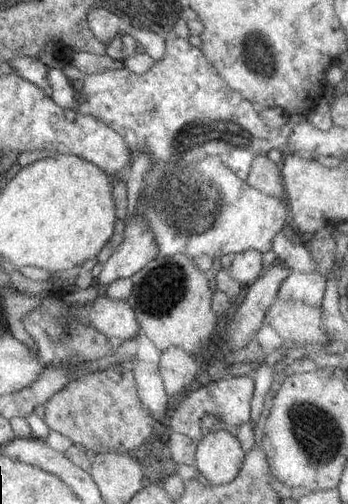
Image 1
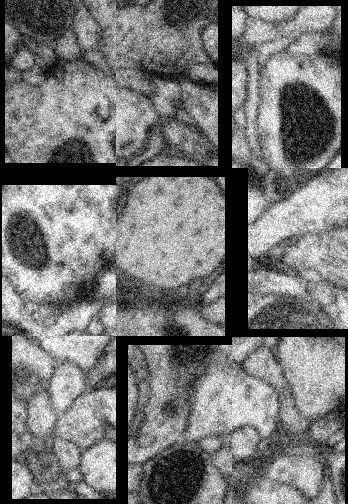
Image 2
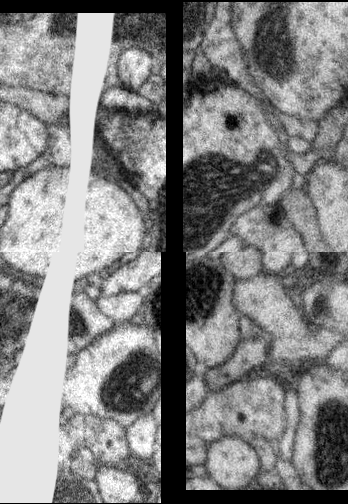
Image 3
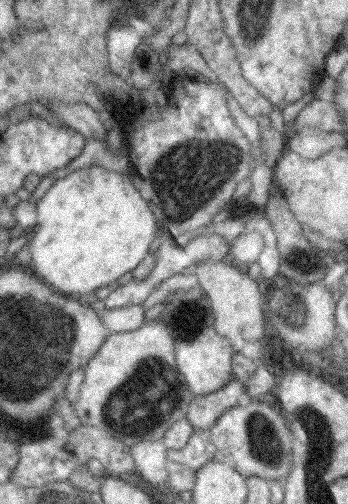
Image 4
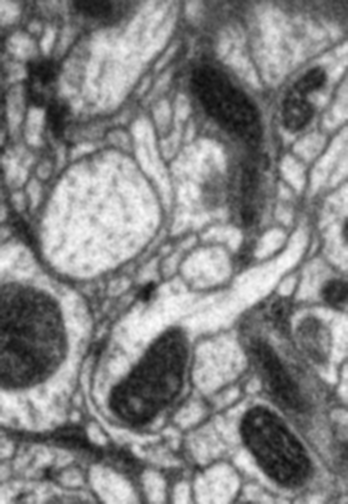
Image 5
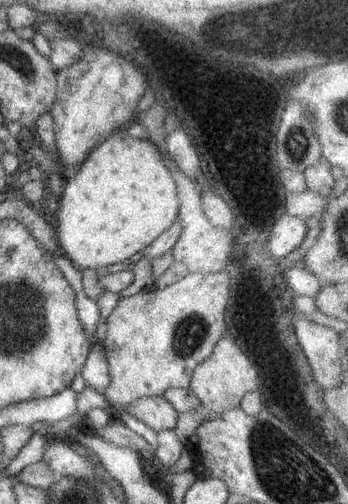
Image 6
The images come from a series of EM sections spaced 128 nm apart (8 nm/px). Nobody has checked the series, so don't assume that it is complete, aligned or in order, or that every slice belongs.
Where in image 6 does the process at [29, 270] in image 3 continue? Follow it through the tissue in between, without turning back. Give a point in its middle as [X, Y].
[123, 198]

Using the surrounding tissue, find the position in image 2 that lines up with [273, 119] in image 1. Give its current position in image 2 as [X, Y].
[43, 316]

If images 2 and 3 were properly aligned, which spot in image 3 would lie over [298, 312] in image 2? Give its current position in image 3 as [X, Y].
[65, 490]

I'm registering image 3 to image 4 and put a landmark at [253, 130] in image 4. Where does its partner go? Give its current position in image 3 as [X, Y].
[285, 147]

